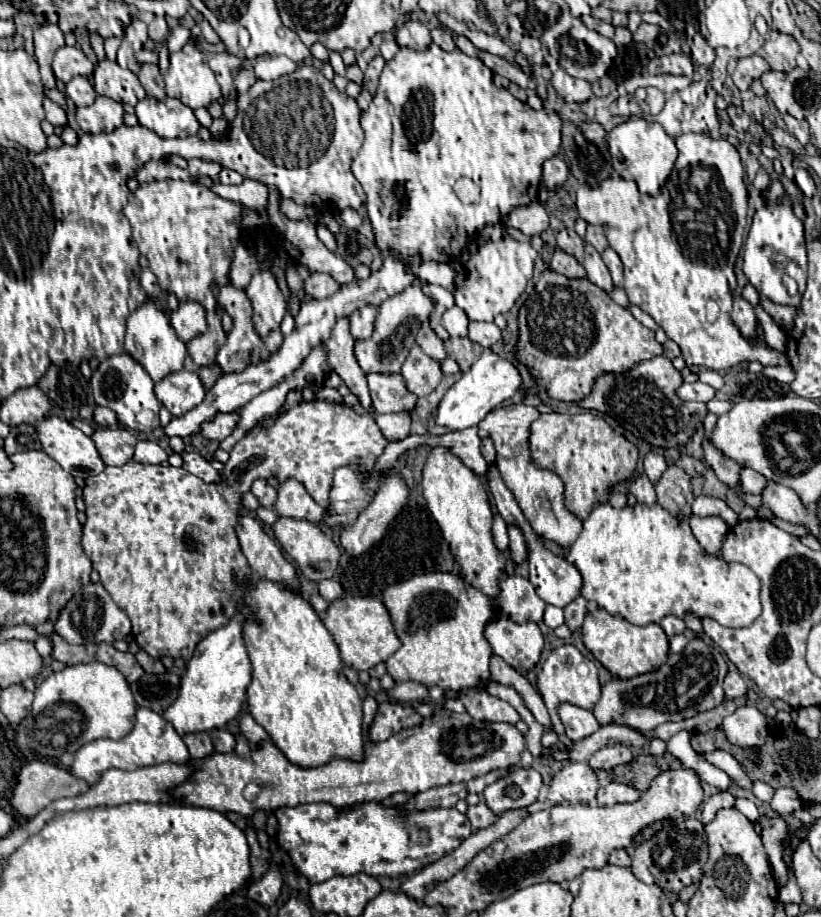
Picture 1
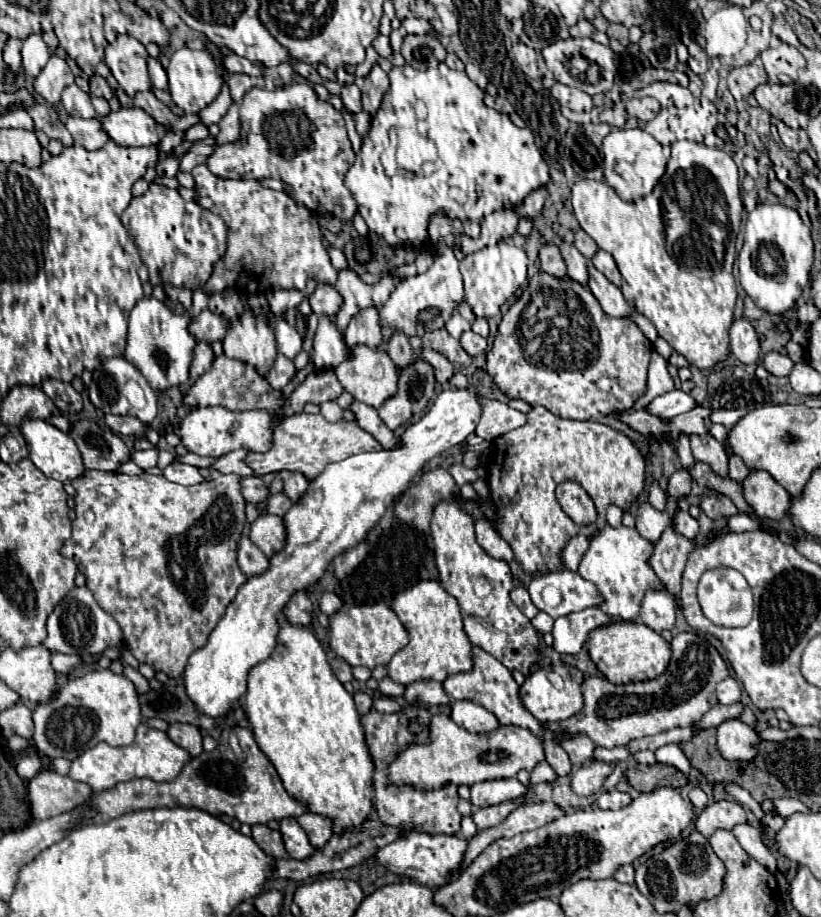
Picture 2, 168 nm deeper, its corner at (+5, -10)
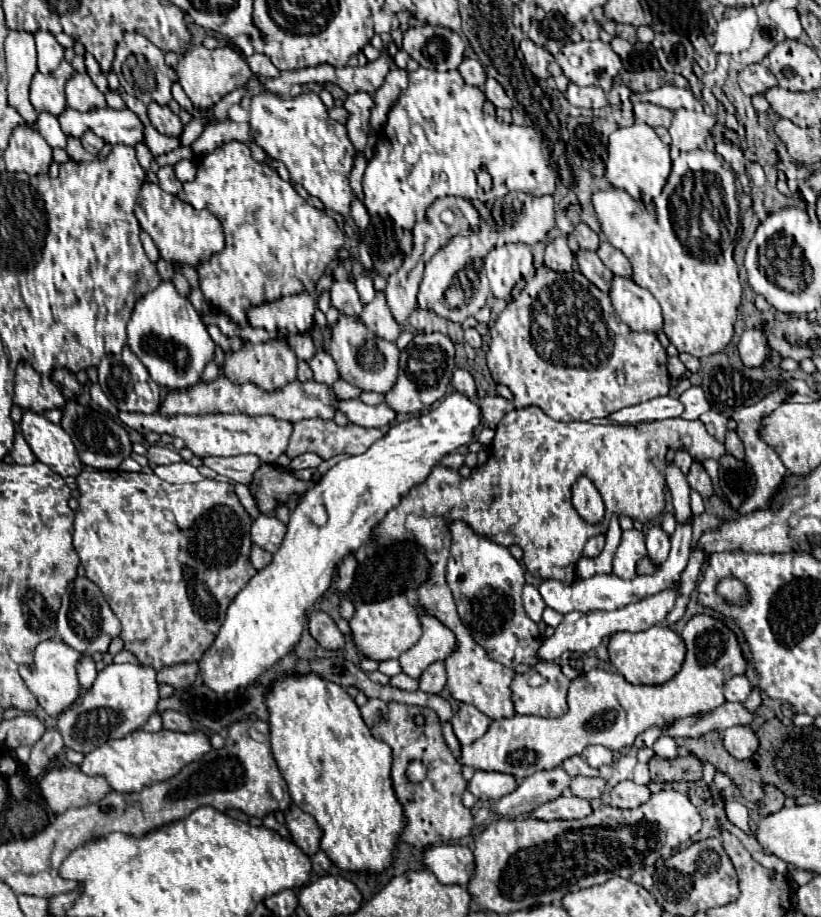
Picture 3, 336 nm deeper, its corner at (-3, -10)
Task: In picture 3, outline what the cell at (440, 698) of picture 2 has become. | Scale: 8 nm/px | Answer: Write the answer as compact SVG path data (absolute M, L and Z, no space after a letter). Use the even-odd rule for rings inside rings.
M435 661L431 663L419 679L419 689L427 691L427 693L441 693L443 687L447 683L447 675L445 675L445 663L443 661Z

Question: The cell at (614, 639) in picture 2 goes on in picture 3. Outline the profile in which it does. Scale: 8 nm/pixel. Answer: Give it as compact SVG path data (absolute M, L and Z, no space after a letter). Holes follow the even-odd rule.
M653 625L639 633L615 633L609 643L609 659L617 673L633 685L663 685L681 671L685 659L683 639L665 625Z

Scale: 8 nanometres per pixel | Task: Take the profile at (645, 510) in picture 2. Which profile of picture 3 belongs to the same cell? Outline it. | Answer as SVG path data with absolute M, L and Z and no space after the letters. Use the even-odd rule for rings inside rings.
M653 525L647 531L647 557L651 559L655 569L659 569L659 565L665 563L669 549L671 549L669 537L663 533L663 529L659 525Z

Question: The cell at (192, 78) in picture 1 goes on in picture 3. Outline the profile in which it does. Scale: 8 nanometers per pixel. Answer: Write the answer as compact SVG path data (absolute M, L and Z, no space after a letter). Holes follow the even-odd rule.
M203 45L193 47L179 59L179 67L177 67L179 83L181 83L183 91L187 93L187 97L197 107L211 107L213 103L217 103L221 97L225 97L233 89L243 87L251 79L251 75L253 73L251 73L247 61L243 59L243 55L239 55L235 49L231 49L227 45L217 47L217 49L205 49Z

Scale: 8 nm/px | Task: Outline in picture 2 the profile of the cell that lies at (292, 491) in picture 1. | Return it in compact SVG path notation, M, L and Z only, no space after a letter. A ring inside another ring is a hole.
M283 471L281 477L283 477L283 493L291 499L291 503L299 503L299 499L305 495L309 487L309 481L303 475L291 471Z

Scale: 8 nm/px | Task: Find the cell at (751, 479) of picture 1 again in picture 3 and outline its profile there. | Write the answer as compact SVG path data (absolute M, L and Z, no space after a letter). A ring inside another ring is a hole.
M729 431L729 433L727 433L727 439L725 439L725 449L727 449L727 453L735 455L737 459L745 459L745 449L743 449L743 443L741 443L741 439L737 437L737 433L735 433L735 431Z

